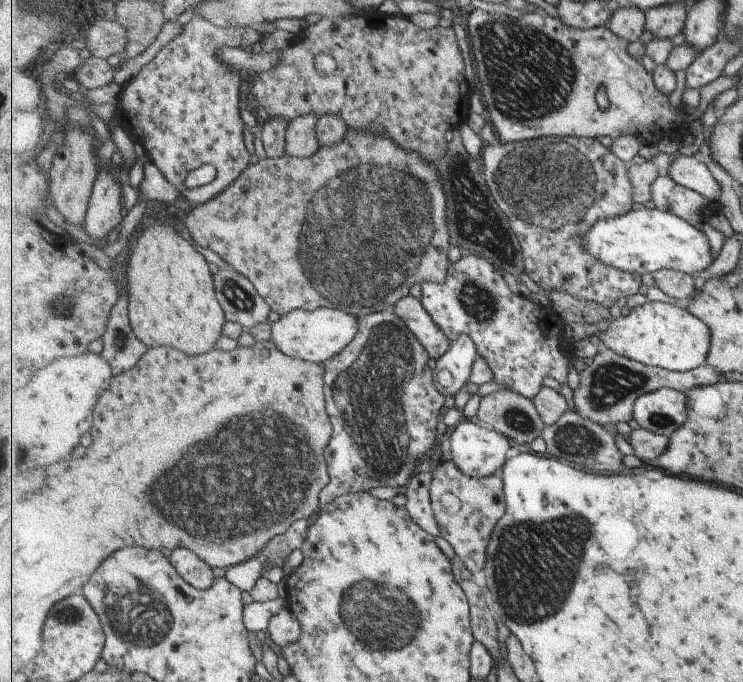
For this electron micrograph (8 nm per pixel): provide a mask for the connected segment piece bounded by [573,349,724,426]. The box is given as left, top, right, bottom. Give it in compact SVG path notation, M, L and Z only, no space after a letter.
M610 349L599 351L593 359L580 374L582 384L575 391L573 403L579 415L603 426L627 423L634 419L633 408L641 395L660 389L672 389L687 394L693 388L719 383L724 373L707 362L691 371L669 371L620 356Z

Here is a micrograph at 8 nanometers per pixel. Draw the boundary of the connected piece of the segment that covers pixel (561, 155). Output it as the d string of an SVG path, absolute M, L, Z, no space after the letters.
M542 137L537 140L533 139L530 141L516 141L513 143L501 143L499 146L486 146L483 150L483 165L484 174L487 182L489 182L489 188L495 196L495 200L499 202L499 206L505 210L505 214L509 216L509 220L513 222L512 230L515 232L517 239L522 247L524 253L524 262L526 264L526 274L532 279L537 285L541 286L545 290L546 295L553 298L564 291L565 293L576 295L581 299L589 299L591 301L600 303L607 309L613 302L623 303L625 299L635 296L635 294L643 293L644 288L641 283L641 276L638 273L623 271L616 267L611 267L596 260L582 244L582 236L600 219L609 219L617 217L633 210L633 208L639 207L633 201L633 188L628 178L628 173L631 168L631 164L622 162L609 147L605 148L599 140L595 140L592 137Z

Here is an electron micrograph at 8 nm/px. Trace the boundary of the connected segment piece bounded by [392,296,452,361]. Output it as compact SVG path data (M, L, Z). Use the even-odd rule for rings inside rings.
M407 296L397 302L392 310L398 318L417 336L423 347L429 352L430 358L438 361L439 358L451 349L449 341L440 327L432 320L432 316L424 308L421 298Z

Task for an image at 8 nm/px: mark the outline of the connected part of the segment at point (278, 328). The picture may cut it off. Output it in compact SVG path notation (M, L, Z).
M322 307L315 311L293 310L272 323L271 341L280 352L292 358L323 364L338 356L356 338L359 318L343 310Z

